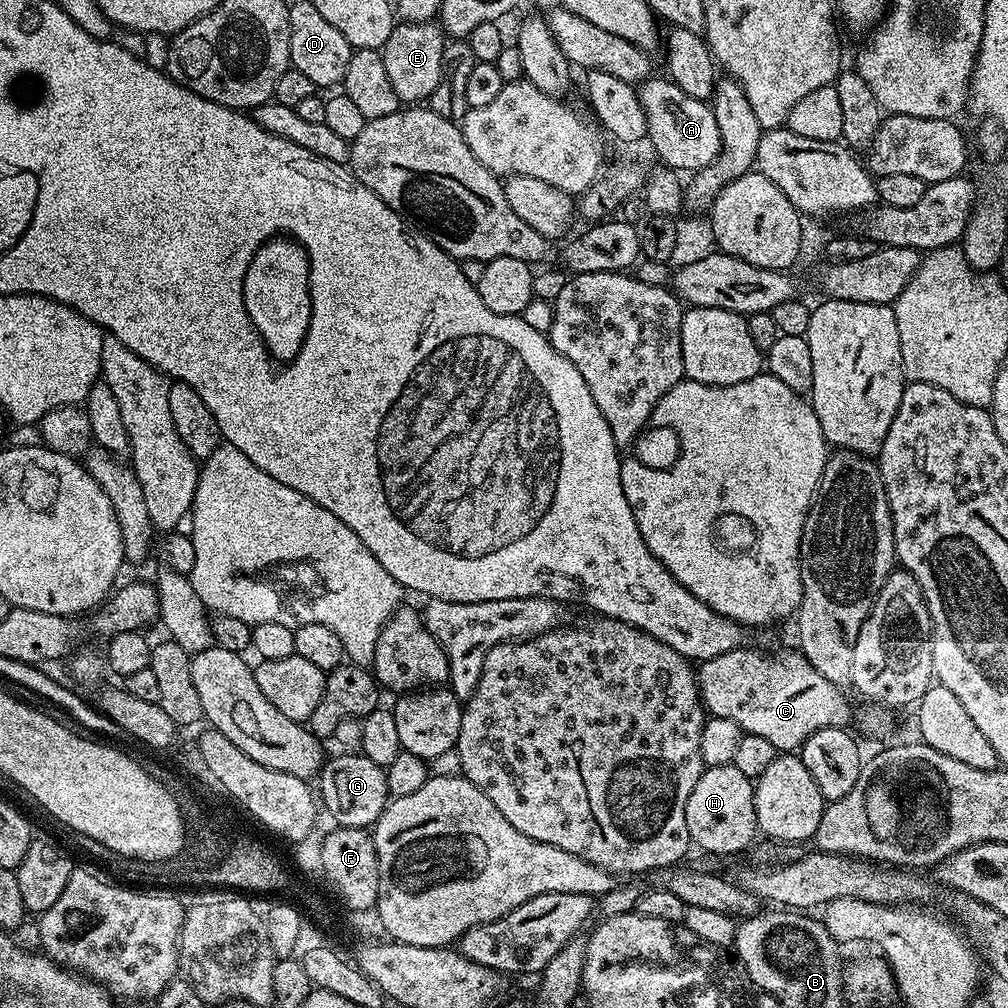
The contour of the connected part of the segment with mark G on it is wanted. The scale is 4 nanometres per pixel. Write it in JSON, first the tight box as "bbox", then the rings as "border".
{"bbox":[318,754,390,828],"border":[[[362,754],[356,756],[336,756],[325,759],[319,773],[320,792],[318,788],[318,796],[322,801],[322,808],[333,816],[335,823],[342,828],[363,828],[375,825],[376,819],[382,815],[386,805],[390,800],[388,791],[388,778],[385,769],[379,764],[370,762],[370,758],[366,758]]]}

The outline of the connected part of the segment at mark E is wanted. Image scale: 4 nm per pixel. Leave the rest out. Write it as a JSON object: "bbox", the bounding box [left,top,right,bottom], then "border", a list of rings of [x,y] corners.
{"bbox":[382,22,446,102],"border":[[[400,22],[395,25],[390,38],[384,43],[382,55],[386,66],[386,78],[394,86],[401,102],[424,102],[435,93],[444,72],[444,50],[446,36],[441,25],[436,22],[409,24]]]}

